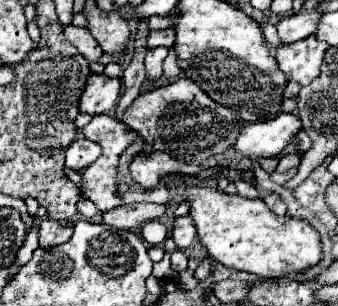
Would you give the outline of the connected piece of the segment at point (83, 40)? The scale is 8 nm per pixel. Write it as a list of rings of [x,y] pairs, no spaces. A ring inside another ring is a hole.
[[[66,26],[66,28],[64,28],[64,36],[68,38],[68,42],[70,42],[72,46],[78,48],[78,52],[80,52],[88,62],[100,62],[102,48],[98,46],[96,38],[92,38],[92,34],[90,34],[86,28]]]

